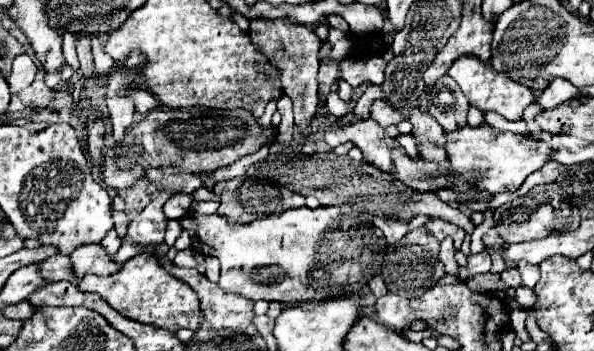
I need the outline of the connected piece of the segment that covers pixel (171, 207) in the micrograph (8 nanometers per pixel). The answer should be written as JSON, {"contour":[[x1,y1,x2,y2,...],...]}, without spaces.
{"contour":[[177,194,177,196,173,196,173,198,167,200,163,212,165,212,167,218,175,218,177,220,177,218,181,218,181,216,187,214,191,202,193,202,191,194]]}

